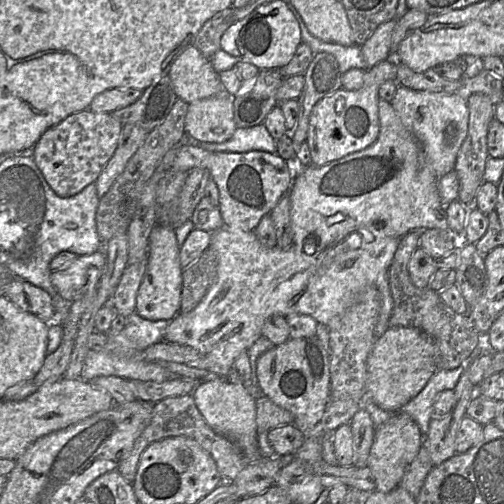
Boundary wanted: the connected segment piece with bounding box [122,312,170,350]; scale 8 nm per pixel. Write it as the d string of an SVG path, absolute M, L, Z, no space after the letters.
M134 312L127 317L126 326L122 330L122 333L138 349L144 350L157 342L164 341L169 323L170 321L167 320L147 320Z

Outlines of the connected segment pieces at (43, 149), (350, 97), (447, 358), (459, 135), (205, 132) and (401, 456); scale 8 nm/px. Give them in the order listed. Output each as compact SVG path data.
M82 110L47 130L33 146L33 159L58 196L74 196L96 182L118 146L122 129L111 113Z
M393 57L366 70L363 86L358 90L339 89L325 96L313 107L306 137L311 165L324 166L371 146L380 132L378 89L386 81L396 81L398 61Z
M410 231L400 239L399 246L388 268L388 279L393 309L388 322L389 327L402 326L417 328L430 335L437 344L438 370L451 370L461 364L470 363L471 353L480 345L482 335L476 329L468 313L457 314L440 298L439 293L430 289L417 288L408 273L408 262L419 247L420 231Z
M398 85L391 105L406 128L419 140L425 158L438 178L451 172L467 135L469 111L467 100L456 94L417 91Z
M226 91L189 103L185 117L185 133L198 142L222 143L237 129L233 97Z
M398 413L375 428L367 466L375 478L376 491L387 493L399 485L407 467L417 456L422 443L423 435L418 425L406 413Z

